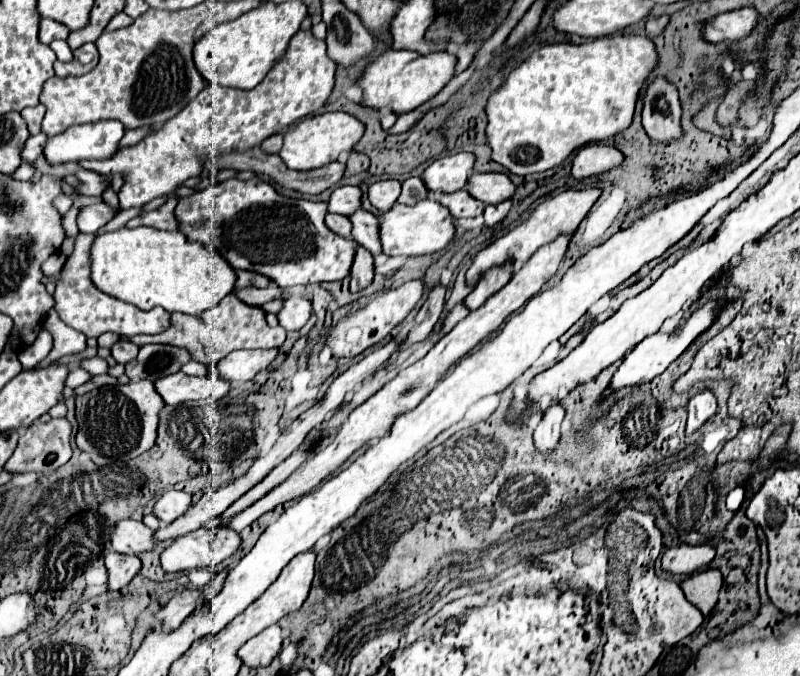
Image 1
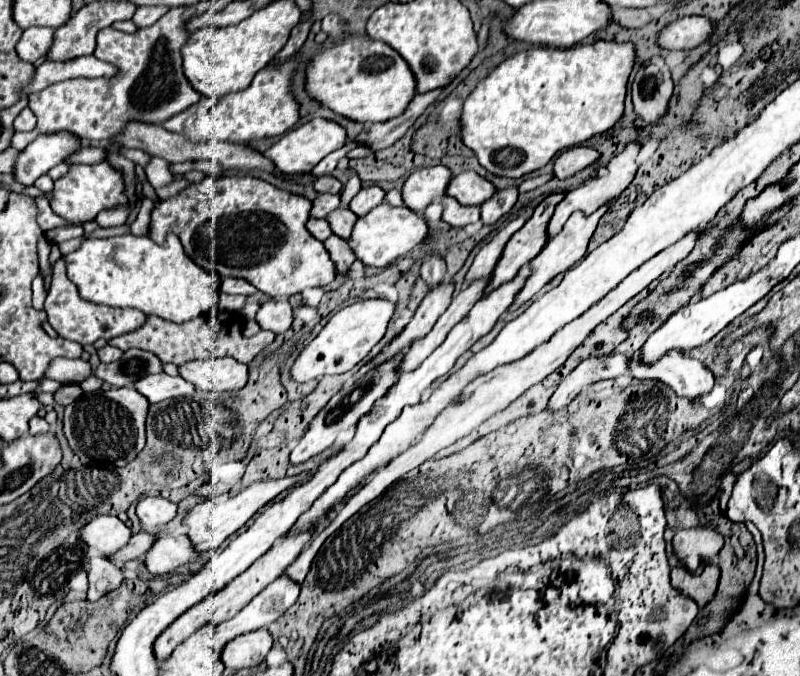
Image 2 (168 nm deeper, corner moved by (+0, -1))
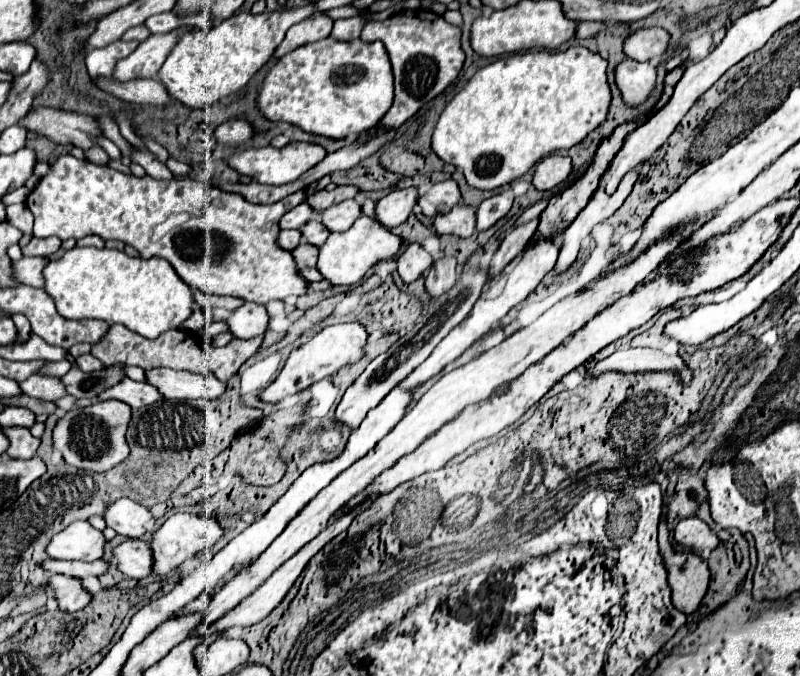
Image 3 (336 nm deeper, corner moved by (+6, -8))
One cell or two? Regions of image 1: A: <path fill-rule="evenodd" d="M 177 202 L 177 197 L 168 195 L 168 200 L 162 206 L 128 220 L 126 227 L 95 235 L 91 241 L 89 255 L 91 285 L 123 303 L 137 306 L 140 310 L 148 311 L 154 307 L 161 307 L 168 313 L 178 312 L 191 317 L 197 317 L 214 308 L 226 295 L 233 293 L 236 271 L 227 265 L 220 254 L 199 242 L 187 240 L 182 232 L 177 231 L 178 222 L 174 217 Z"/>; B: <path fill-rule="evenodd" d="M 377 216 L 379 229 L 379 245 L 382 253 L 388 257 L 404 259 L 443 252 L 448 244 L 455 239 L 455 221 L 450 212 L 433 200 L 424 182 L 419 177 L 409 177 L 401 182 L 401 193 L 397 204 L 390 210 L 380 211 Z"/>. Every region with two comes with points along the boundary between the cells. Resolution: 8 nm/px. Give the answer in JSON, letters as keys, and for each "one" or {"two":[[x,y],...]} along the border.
{"A":{"two":[[126,227],[133,228],[144,225],[176,231]]},"B":{"two":[[429,196],[416,200],[412,204],[397,203]]}}

